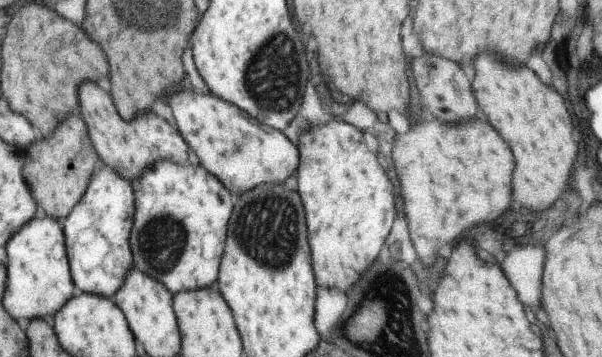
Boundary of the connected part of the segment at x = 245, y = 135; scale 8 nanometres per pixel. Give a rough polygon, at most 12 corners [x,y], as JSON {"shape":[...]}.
{"shape":[[173,94],[175,129],[233,194],[293,178],[283,133],[211,94]]}

